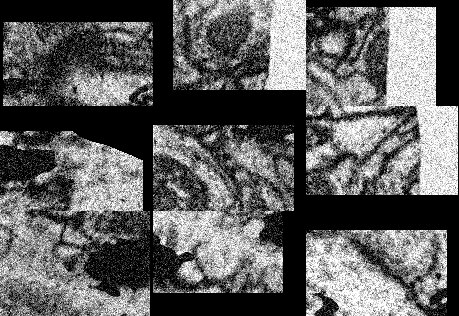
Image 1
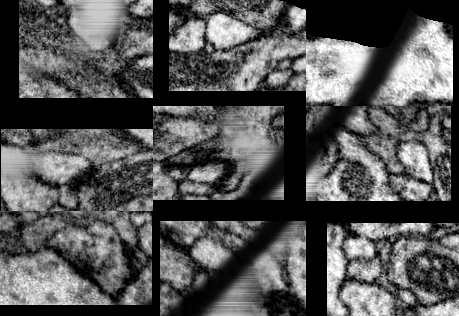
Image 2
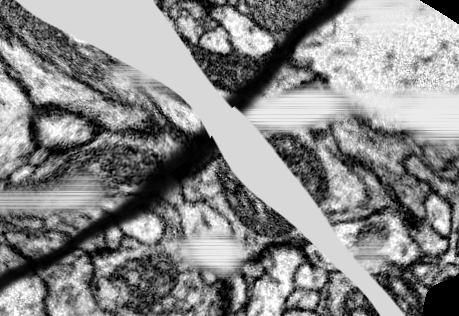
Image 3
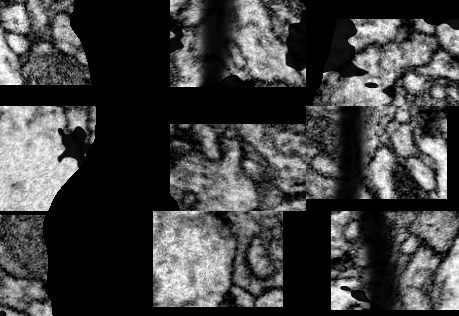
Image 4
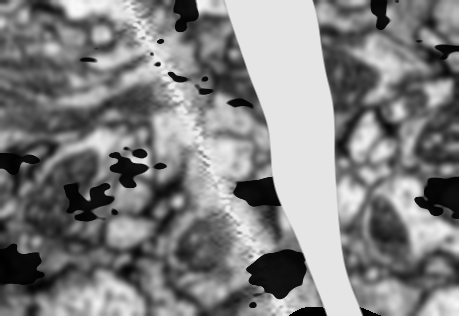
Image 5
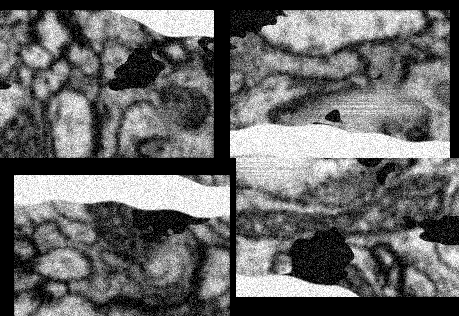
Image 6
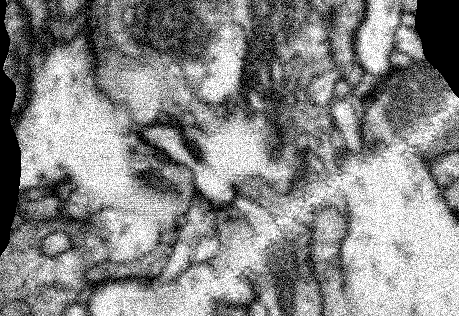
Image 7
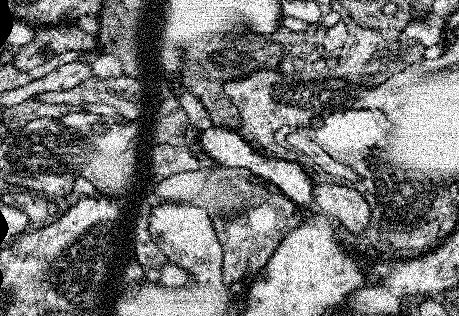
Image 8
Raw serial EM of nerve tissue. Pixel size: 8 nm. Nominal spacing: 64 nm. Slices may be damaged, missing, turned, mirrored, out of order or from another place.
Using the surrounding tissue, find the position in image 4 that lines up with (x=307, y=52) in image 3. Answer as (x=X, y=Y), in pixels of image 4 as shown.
(x=8, y=110)

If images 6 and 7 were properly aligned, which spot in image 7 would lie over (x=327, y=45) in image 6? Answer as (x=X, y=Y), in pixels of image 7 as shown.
(x=354, y=259)

